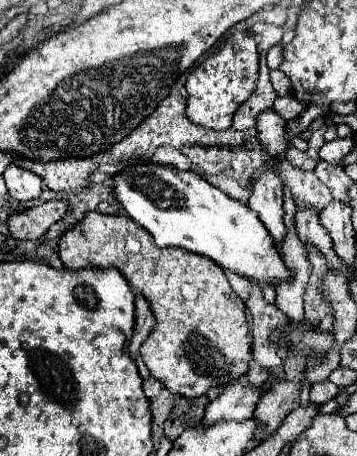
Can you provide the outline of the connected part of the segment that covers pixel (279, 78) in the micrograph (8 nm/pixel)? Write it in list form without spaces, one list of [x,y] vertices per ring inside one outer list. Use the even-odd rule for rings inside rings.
[[[271,70],[271,82],[273,82],[277,96],[291,94],[291,80],[281,70]]]

